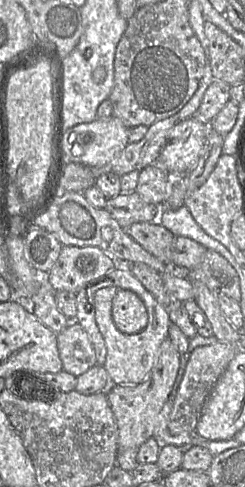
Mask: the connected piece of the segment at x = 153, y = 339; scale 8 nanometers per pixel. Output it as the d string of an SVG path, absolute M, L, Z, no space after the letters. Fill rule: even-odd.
M115 286L100 288L94 295L95 321L106 346L106 359L103 364L111 383L118 385L139 384L150 374L159 352L160 345L168 338L169 317L165 325L157 318L154 311L153 319L148 318L147 326L135 334L124 334L119 331L111 316L111 306L114 295L119 288Z

